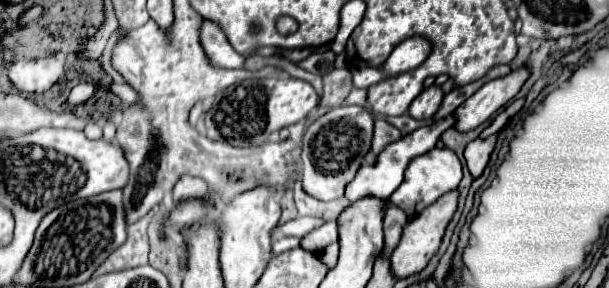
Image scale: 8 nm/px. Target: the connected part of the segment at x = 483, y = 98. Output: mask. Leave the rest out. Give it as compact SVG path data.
M518 69L502 79L494 79L486 83L482 89L478 89L478 93L468 97L466 103L462 103L454 111L454 119L456 119L454 129L458 133L468 133L478 125L486 123L520 91L526 79L528 79L528 71Z

